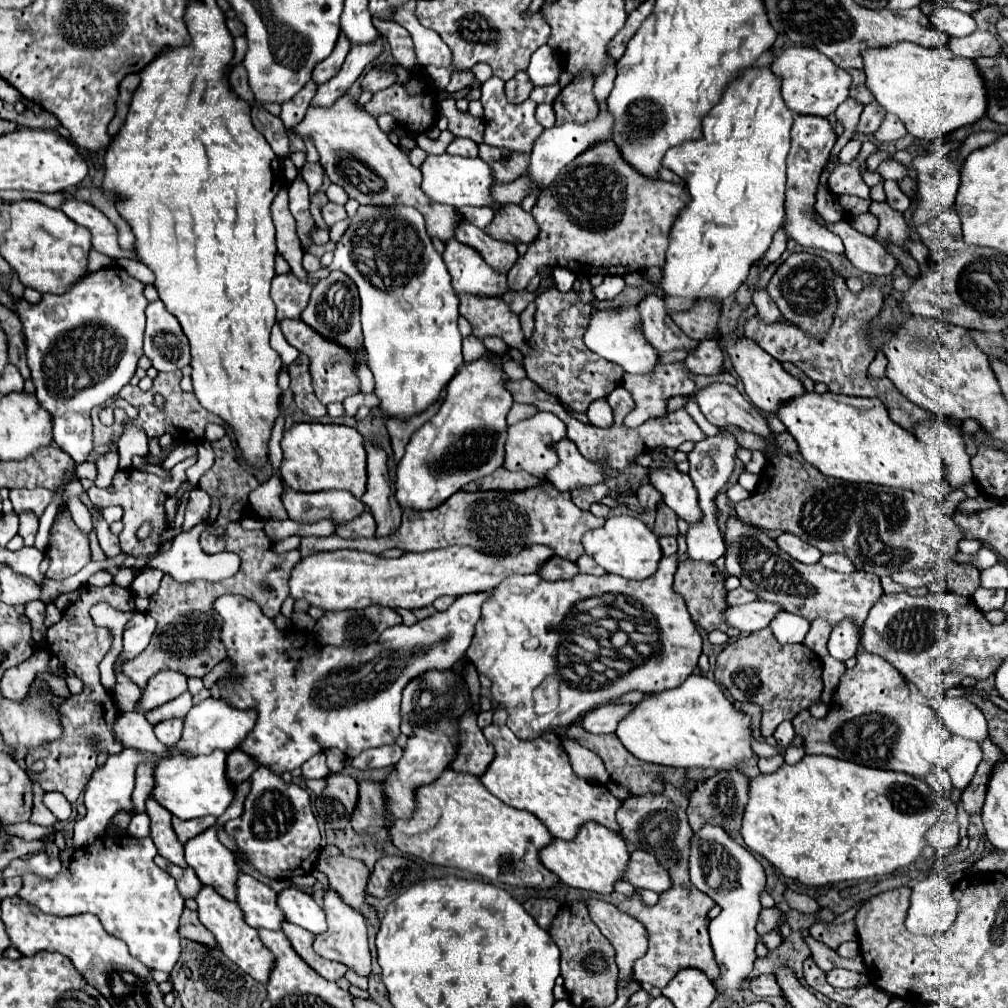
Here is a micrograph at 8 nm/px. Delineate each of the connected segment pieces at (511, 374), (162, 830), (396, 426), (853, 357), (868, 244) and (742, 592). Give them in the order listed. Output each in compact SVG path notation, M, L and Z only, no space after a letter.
M508 359L508 361L506 361L506 365L504 365L504 373L508 375L508 379L514 379L514 381L526 377L526 375L524 375L526 371L524 371L522 365L520 365L518 361L514 361L514 359Z
M148 797L146 801L146 813L150 815L150 821L152 821L152 841L158 849L158 853L168 859L170 863L178 865L178 867L188 867L186 861L184 861L184 847L182 843L178 841L178 837L174 835L174 829L172 829L172 815L162 807L158 805L152 797Z
M440 397L436 403L430 405L430 411L424 411L422 415L414 415L414 419L406 419L406 423L398 423L398 419L396 419L396 421L394 421L394 419L388 421L386 427L388 427L390 439L392 439L392 449L394 449L394 459L396 459L396 461L402 459L404 447L406 447L406 443L410 441L412 433L414 433L418 427L422 427L430 417L434 417L436 411L440 409L440 405L442 405L442 397Z
M836 273L836 299L838 299L838 307L836 307L834 323L830 325L830 331L826 333L826 339L822 341L806 335L806 331L802 331L800 327L796 327L794 323L786 319L764 323L758 315L752 315L744 321L744 337L756 341L768 355L778 359L780 363L790 361L796 367L800 367L810 379L826 383L832 393L842 393L852 397L880 397L890 413L890 419L894 419L894 423L902 425L908 431L912 431L912 423L918 423L924 419L938 419L930 411L920 409L918 405L910 403L904 395L900 395L890 379L876 379L868 373L868 365L874 359L874 351L870 349L870 345L866 343L866 337L862 335L862 327L872 317L876 317L882 307L880 287L870 283L860 293L852 293L846 287L844 277Z
M818 213L814 215L818 223L824 223L826 229L836 233L846 245L846 257L862 273L870 275L890 275L896 269L896 259L872 237L856 231L846 219L838 223L826 223Z
M738 587L738 589L728 593L730 605L744 605L744 603L750 603L750 601L756 601L756 599L758 599L758 595L754 595L752 591L746 591L744 587Z

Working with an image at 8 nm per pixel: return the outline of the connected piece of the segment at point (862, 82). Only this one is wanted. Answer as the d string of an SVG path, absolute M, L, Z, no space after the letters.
M850 69L848 71L852 75L852 87L850 87L850 97L854 97L860 103L870 103L874 99L874 95L870 93L870 89L866 87L866 75L864 71L858 69Z

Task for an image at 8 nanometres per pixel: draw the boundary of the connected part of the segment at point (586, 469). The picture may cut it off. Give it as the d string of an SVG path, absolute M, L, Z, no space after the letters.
M560 439L554 443L554 449L558 451L558 467L546 471L546 479L558 489L558 491L574 491L584 485L596 485L604 483L604 473L608 471L606 465L588 461L580 455L574 443L570 439Z

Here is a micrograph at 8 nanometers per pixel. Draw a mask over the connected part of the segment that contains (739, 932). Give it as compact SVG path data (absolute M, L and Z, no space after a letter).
M704 825L704 829L694 831L692 839L690 839L690 881L706 895L710 895L710 899L714 899L714 903L722 909L720 915L716 919L710 921L710 939L712 939L712 949L716 953L716 961L720 965L720 979L714 981L718 995L738 995L742 983L746 981L746 977L752 971L752 965L756 961L756 941L758 941L758 933L756 933L756 921L760 915L760 893L766 887L766 873L764 867L760 865L760 861L742 845L738 845L722 827L718 825Z

